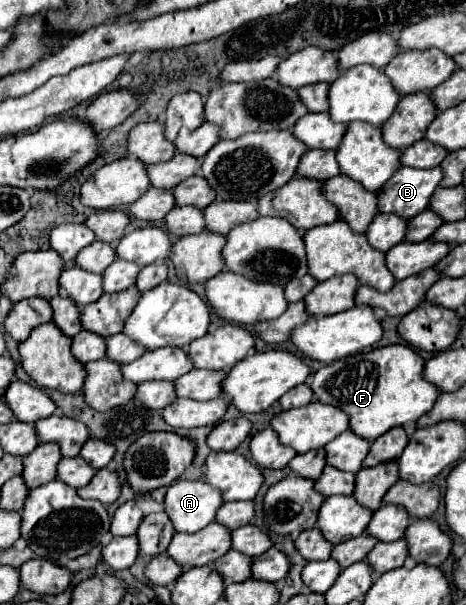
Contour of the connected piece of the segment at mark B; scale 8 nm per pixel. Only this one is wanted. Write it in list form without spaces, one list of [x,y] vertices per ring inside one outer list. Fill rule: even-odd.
[[[400,168],[380,190],[380,212],[392,212],[402,218],[412,218],[424,212],[430,204],[430,196],[444,178],[442,168]]]

